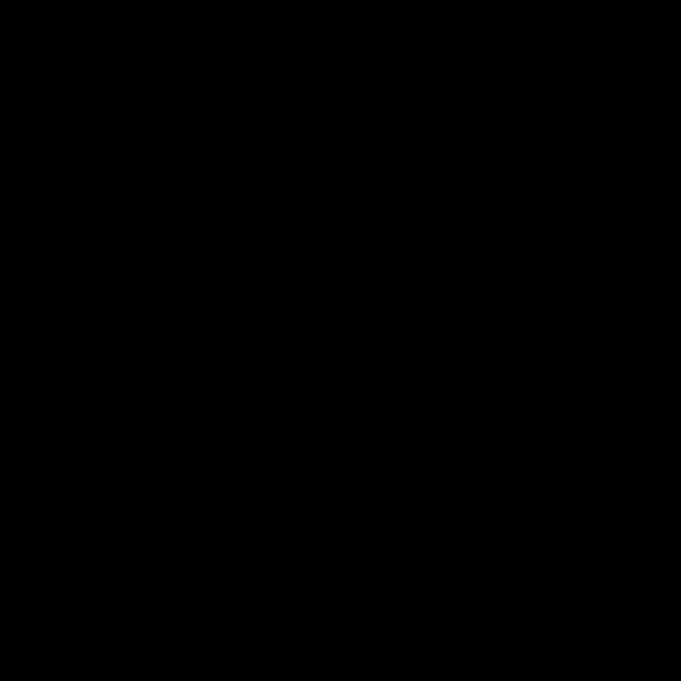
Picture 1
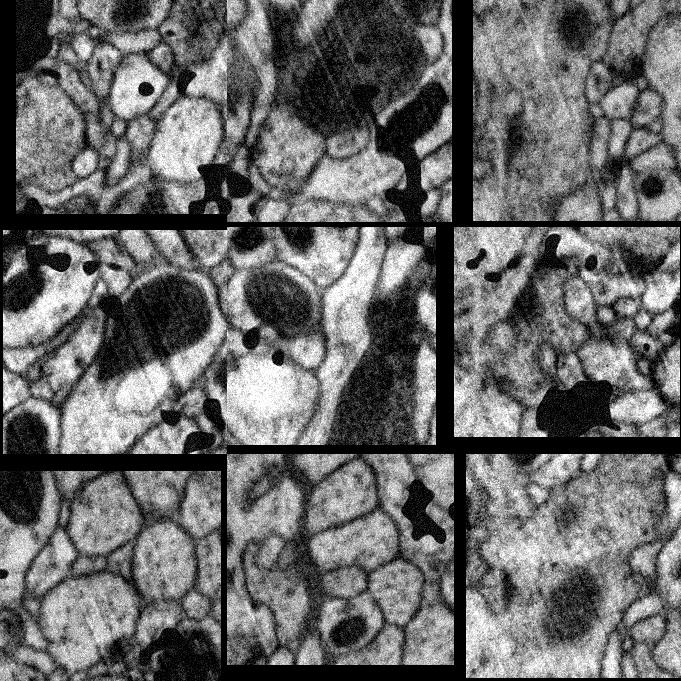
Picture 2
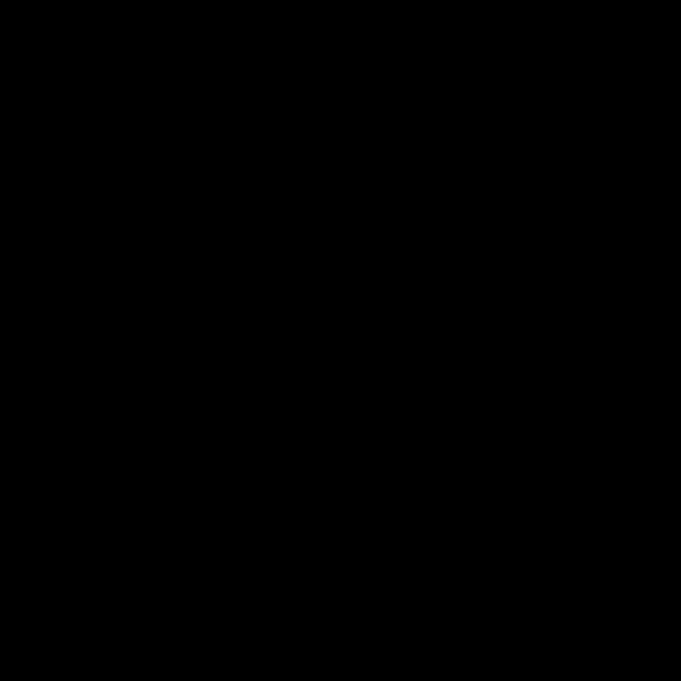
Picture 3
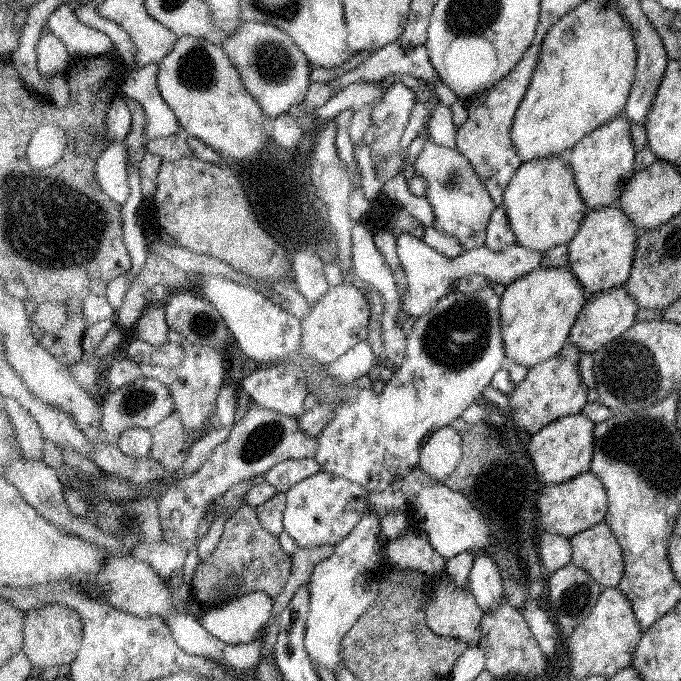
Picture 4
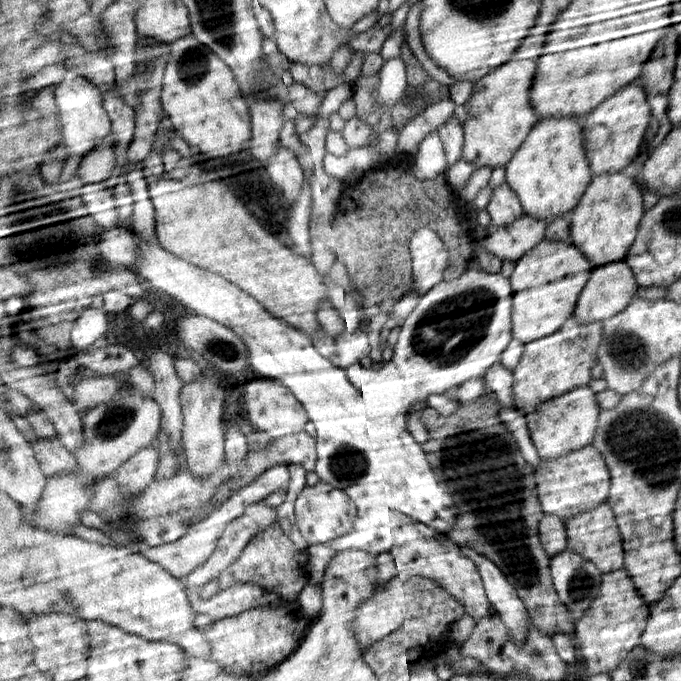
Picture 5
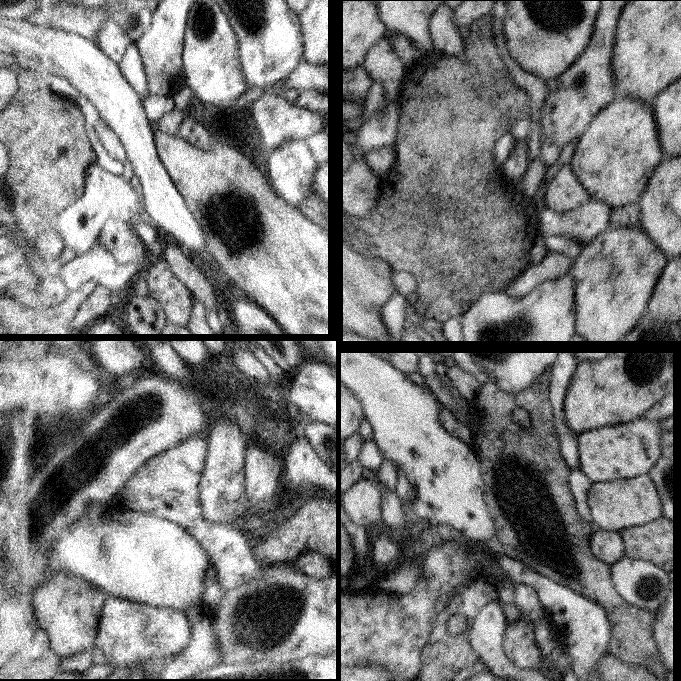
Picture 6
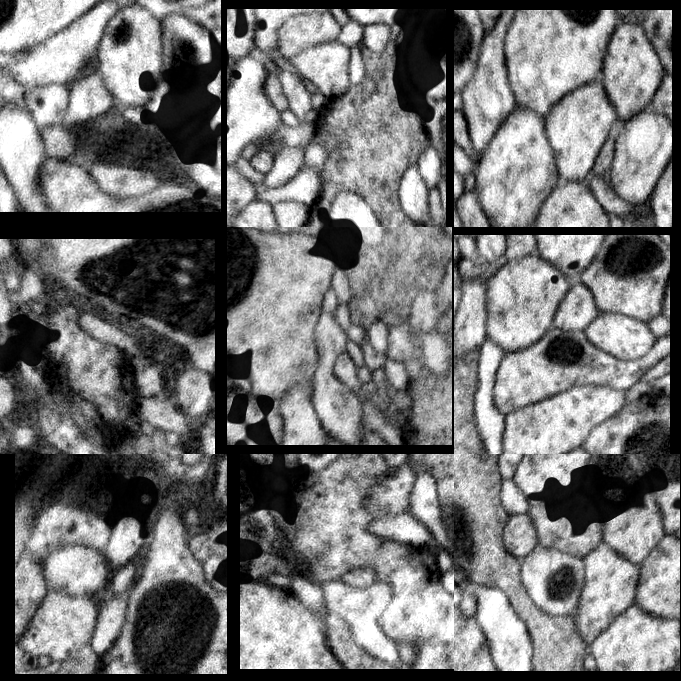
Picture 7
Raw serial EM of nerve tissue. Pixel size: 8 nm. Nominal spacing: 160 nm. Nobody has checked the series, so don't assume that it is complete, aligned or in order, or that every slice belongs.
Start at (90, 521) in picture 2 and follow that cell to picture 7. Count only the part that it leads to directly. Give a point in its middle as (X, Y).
(503, 178)

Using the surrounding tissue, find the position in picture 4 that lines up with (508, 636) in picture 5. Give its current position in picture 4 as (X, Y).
(505, 656)

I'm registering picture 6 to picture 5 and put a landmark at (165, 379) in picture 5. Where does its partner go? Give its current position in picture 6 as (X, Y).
(213, 358)

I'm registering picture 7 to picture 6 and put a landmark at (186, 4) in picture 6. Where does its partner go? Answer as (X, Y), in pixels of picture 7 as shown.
(100, 29)

